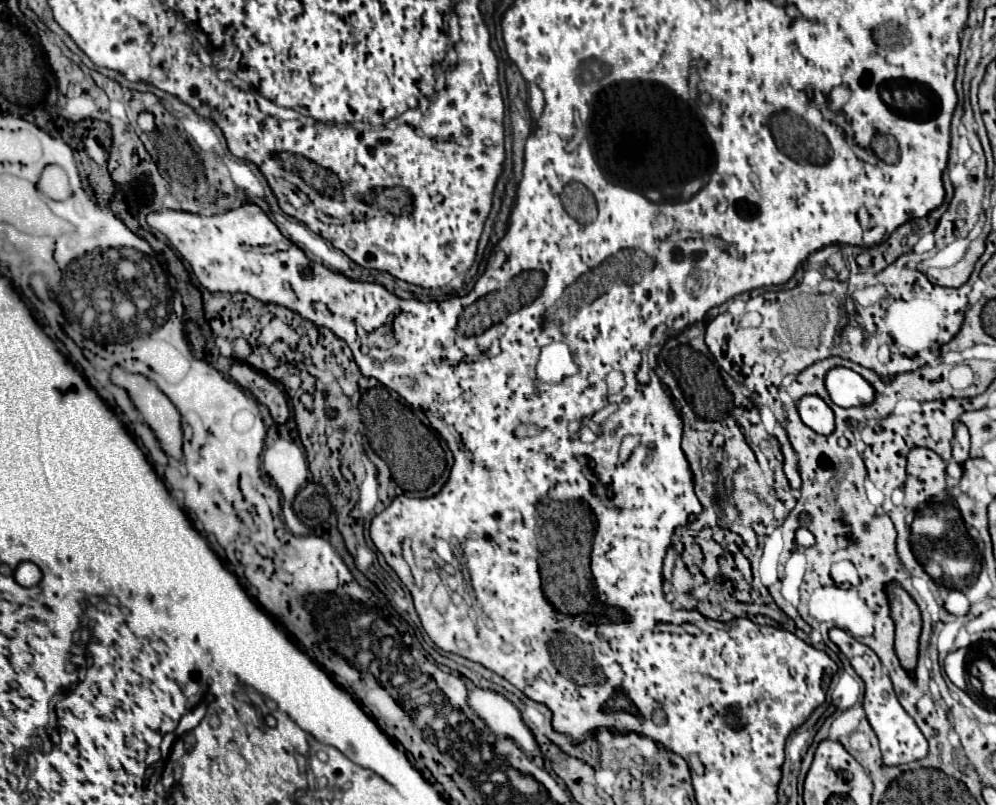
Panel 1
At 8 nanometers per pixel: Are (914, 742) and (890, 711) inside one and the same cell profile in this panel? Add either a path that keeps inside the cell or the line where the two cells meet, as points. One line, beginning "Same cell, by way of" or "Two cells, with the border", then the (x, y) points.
Same cell, by way of (901, 716)

